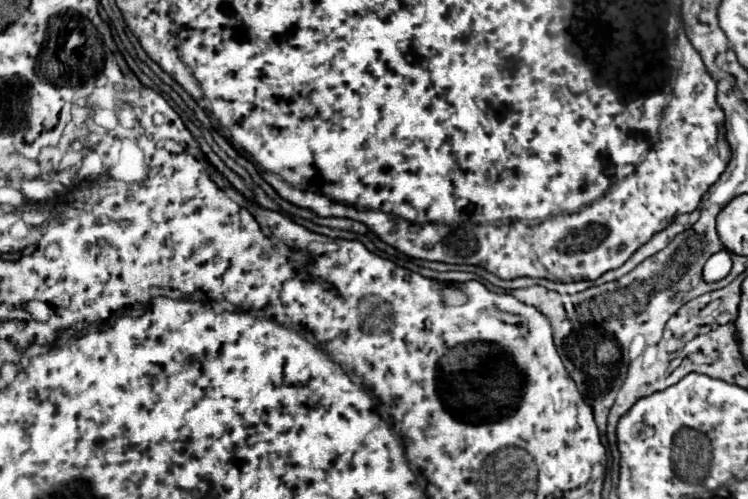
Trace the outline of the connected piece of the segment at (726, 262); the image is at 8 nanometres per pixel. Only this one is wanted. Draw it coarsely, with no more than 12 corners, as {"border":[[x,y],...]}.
{"border":[[722,250],[708,258],[704,280],[716,282],[732,268],[730,252]]}

